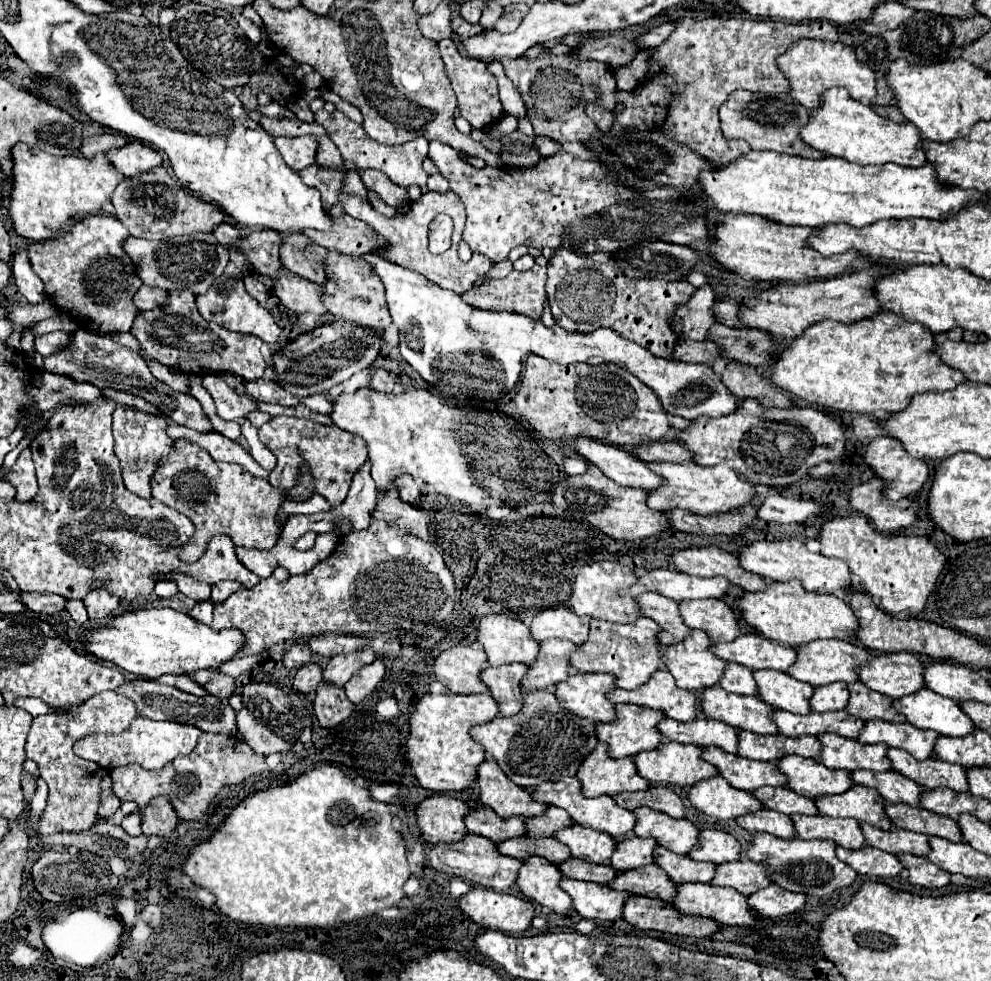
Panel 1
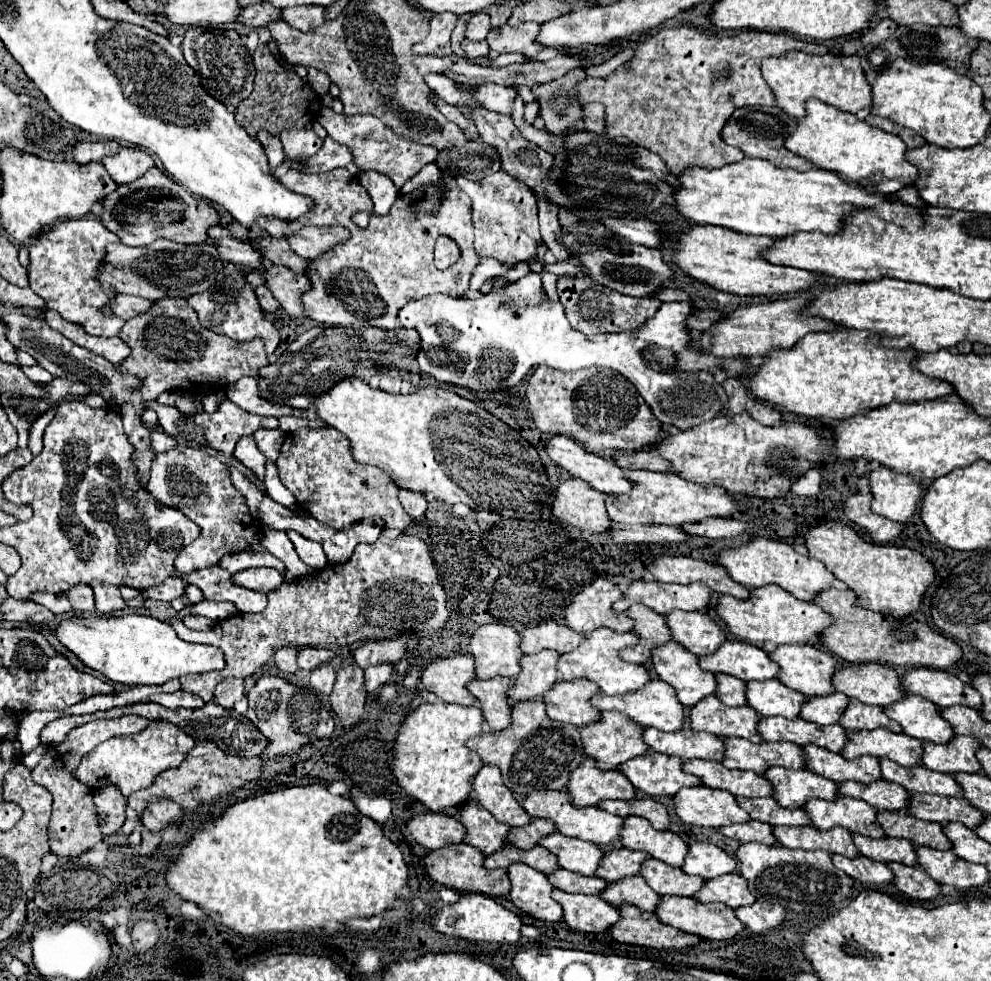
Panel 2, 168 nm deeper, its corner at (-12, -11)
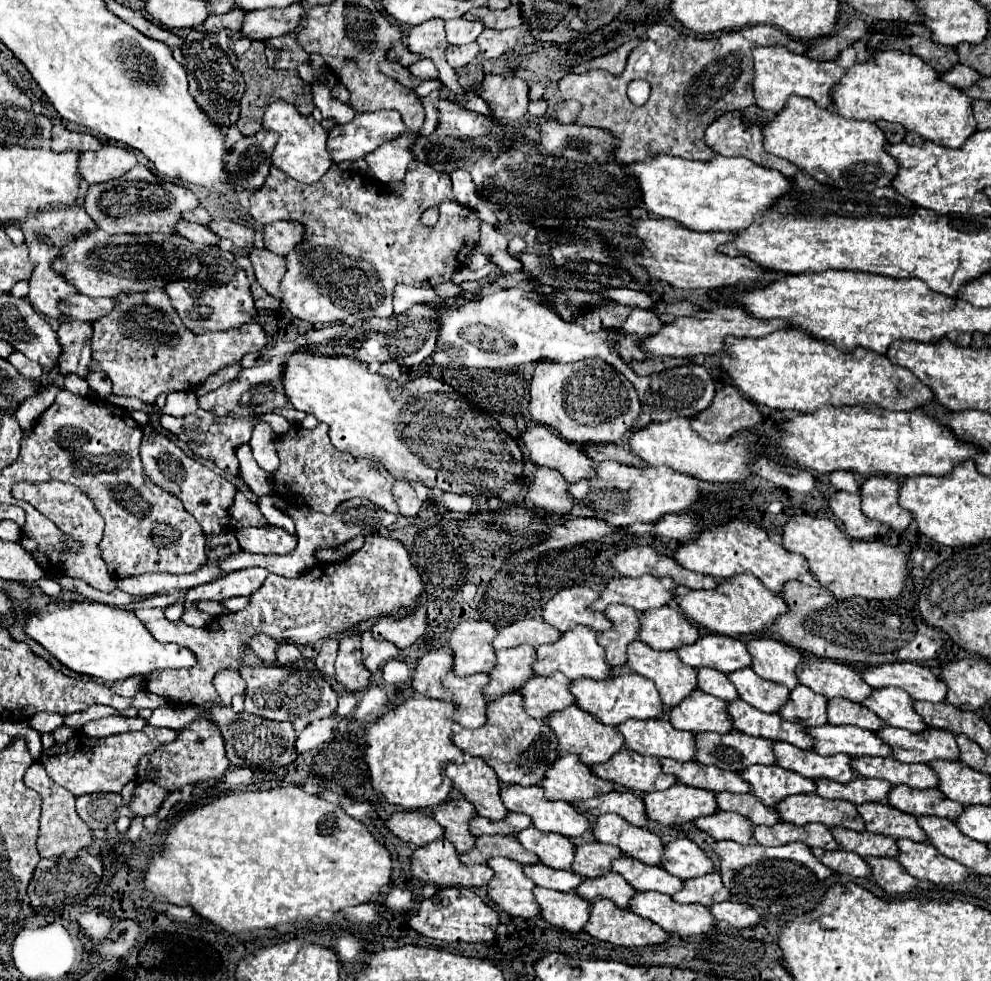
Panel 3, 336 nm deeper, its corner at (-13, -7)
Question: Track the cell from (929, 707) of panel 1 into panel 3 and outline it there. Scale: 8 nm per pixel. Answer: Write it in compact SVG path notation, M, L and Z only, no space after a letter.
M898 687L874 689L874 693L862 701L870 711L882 717L890 727L900 727L908 731L926 731L924 719L914 711L914 699L906 695L906 691Z

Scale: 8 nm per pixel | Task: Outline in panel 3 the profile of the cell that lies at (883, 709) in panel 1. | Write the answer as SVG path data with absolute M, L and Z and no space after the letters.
M830 699L828 701L828 723L830 725L858 725L870 731L878 731L886 727L878 715L870 713L860 703L850 703L846 699Z

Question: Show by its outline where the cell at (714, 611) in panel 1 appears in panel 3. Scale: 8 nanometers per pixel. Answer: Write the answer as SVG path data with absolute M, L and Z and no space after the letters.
M658 607L640 615L640 641L654 649L678 649L696 643L700 629L676 607Z

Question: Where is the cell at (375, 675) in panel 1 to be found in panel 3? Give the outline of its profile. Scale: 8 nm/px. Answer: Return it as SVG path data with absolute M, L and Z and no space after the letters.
M366 631L362 633L362 657L364 657L364 667L370 673L378 673L390 659L398 657L398 649L392 643L374 641L372 633Z

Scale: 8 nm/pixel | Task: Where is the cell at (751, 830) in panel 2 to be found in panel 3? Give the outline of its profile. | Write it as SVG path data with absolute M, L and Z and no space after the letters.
M718 811L710 817L700 817L694 823L696 823L696 827L710 833L718 841L730 839L730 841L736 841L742 845L754 843L754 831L752 831L754 825L748 819L742 819L742 815Z

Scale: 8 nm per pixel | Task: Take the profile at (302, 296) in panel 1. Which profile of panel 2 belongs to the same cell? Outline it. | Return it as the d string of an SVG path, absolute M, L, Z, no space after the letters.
M267 265L265 285L271 289L279 305L293 317L303 317L301 291L309 287L309 279L303 273L295 273L283 265Z

